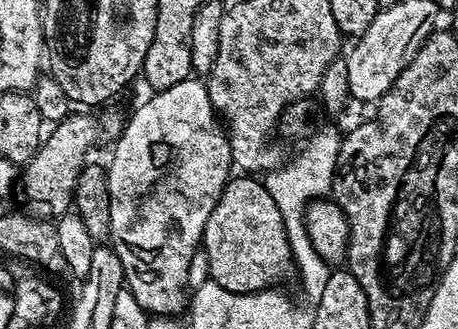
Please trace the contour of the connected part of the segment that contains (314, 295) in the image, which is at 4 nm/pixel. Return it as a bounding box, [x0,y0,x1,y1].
[264,130,343,304]

